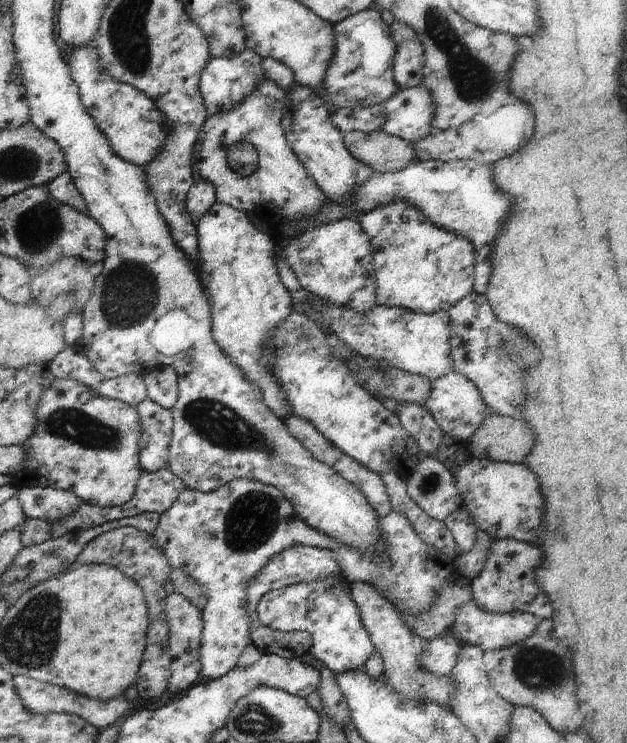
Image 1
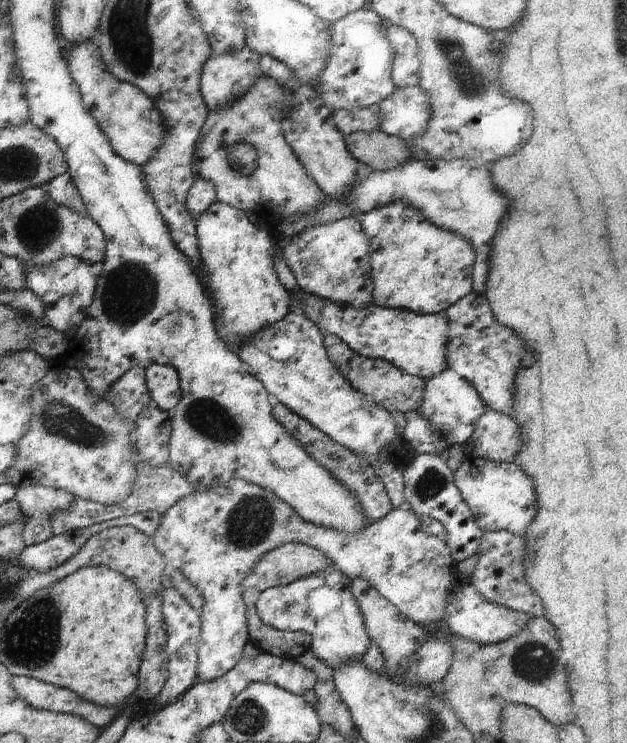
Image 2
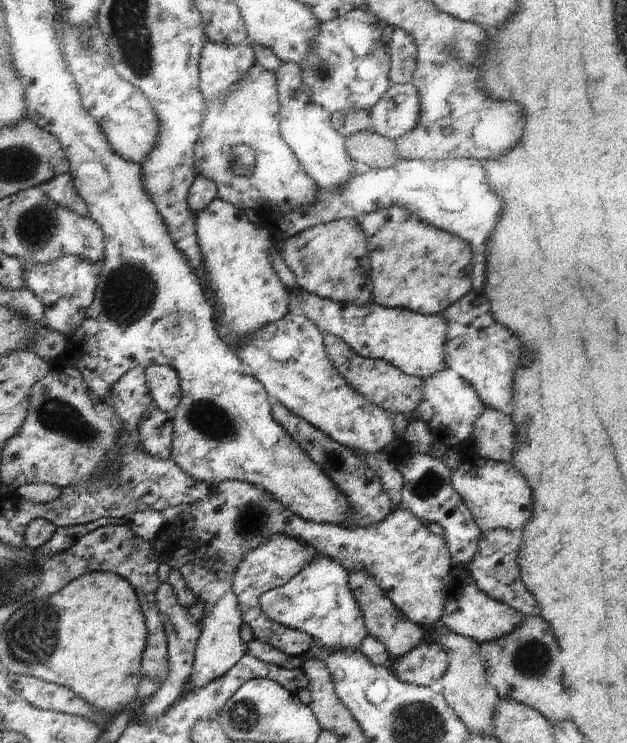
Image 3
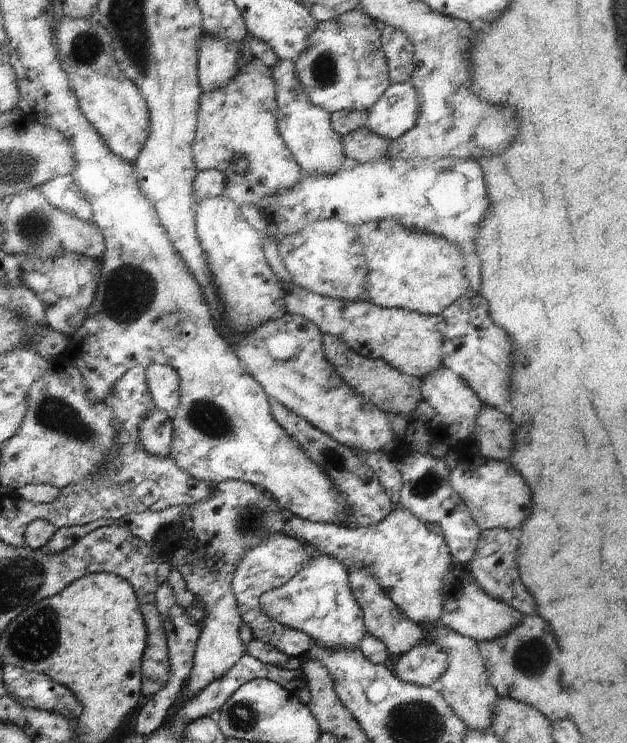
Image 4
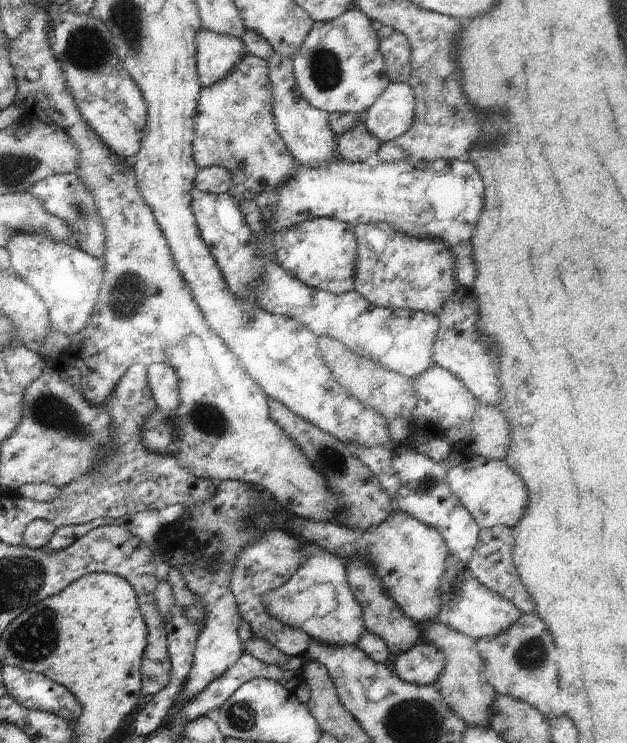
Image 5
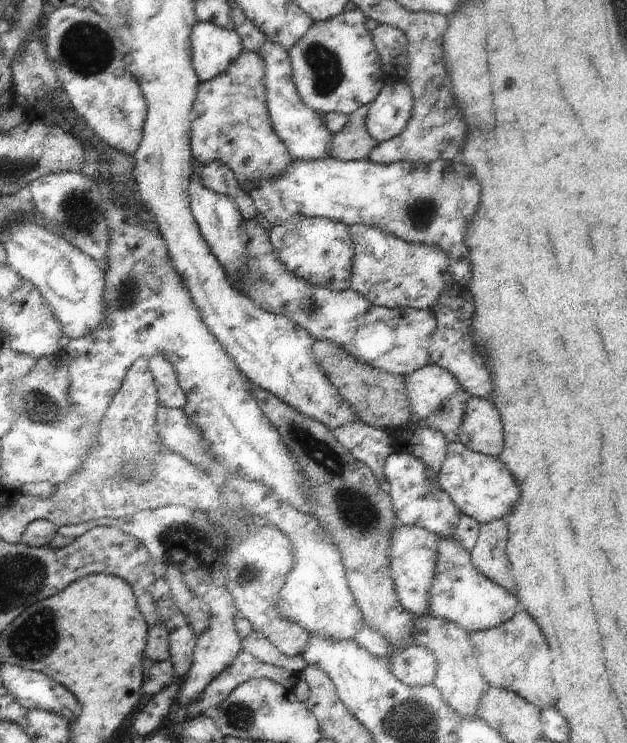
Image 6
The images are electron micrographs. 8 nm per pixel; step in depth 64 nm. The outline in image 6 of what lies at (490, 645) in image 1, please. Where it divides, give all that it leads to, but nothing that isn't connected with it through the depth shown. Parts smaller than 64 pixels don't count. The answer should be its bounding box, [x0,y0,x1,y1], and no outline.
[431,539,517,635]

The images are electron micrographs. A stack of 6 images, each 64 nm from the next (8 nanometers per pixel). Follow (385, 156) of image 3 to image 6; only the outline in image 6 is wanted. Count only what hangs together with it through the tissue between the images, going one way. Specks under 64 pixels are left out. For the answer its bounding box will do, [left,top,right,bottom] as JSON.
[331,105,379,161]

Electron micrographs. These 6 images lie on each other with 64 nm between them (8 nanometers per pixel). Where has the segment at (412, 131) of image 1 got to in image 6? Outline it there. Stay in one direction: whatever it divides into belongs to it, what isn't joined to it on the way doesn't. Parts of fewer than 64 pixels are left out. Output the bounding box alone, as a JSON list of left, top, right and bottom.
[366,82,415,142]

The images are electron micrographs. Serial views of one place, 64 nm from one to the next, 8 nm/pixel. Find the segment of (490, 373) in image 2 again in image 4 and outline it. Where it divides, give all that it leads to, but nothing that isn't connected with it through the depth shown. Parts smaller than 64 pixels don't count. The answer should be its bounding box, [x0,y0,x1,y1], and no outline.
[441,288,511,409]

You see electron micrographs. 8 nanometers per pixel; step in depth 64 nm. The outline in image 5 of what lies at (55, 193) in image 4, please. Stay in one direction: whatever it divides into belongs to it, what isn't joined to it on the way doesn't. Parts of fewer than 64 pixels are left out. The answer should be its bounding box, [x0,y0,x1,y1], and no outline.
[30,173,106,259]

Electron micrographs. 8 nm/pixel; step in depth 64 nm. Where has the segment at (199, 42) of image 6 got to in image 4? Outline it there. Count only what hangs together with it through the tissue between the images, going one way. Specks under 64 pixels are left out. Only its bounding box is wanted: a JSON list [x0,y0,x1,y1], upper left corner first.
[199,34,254,92]

